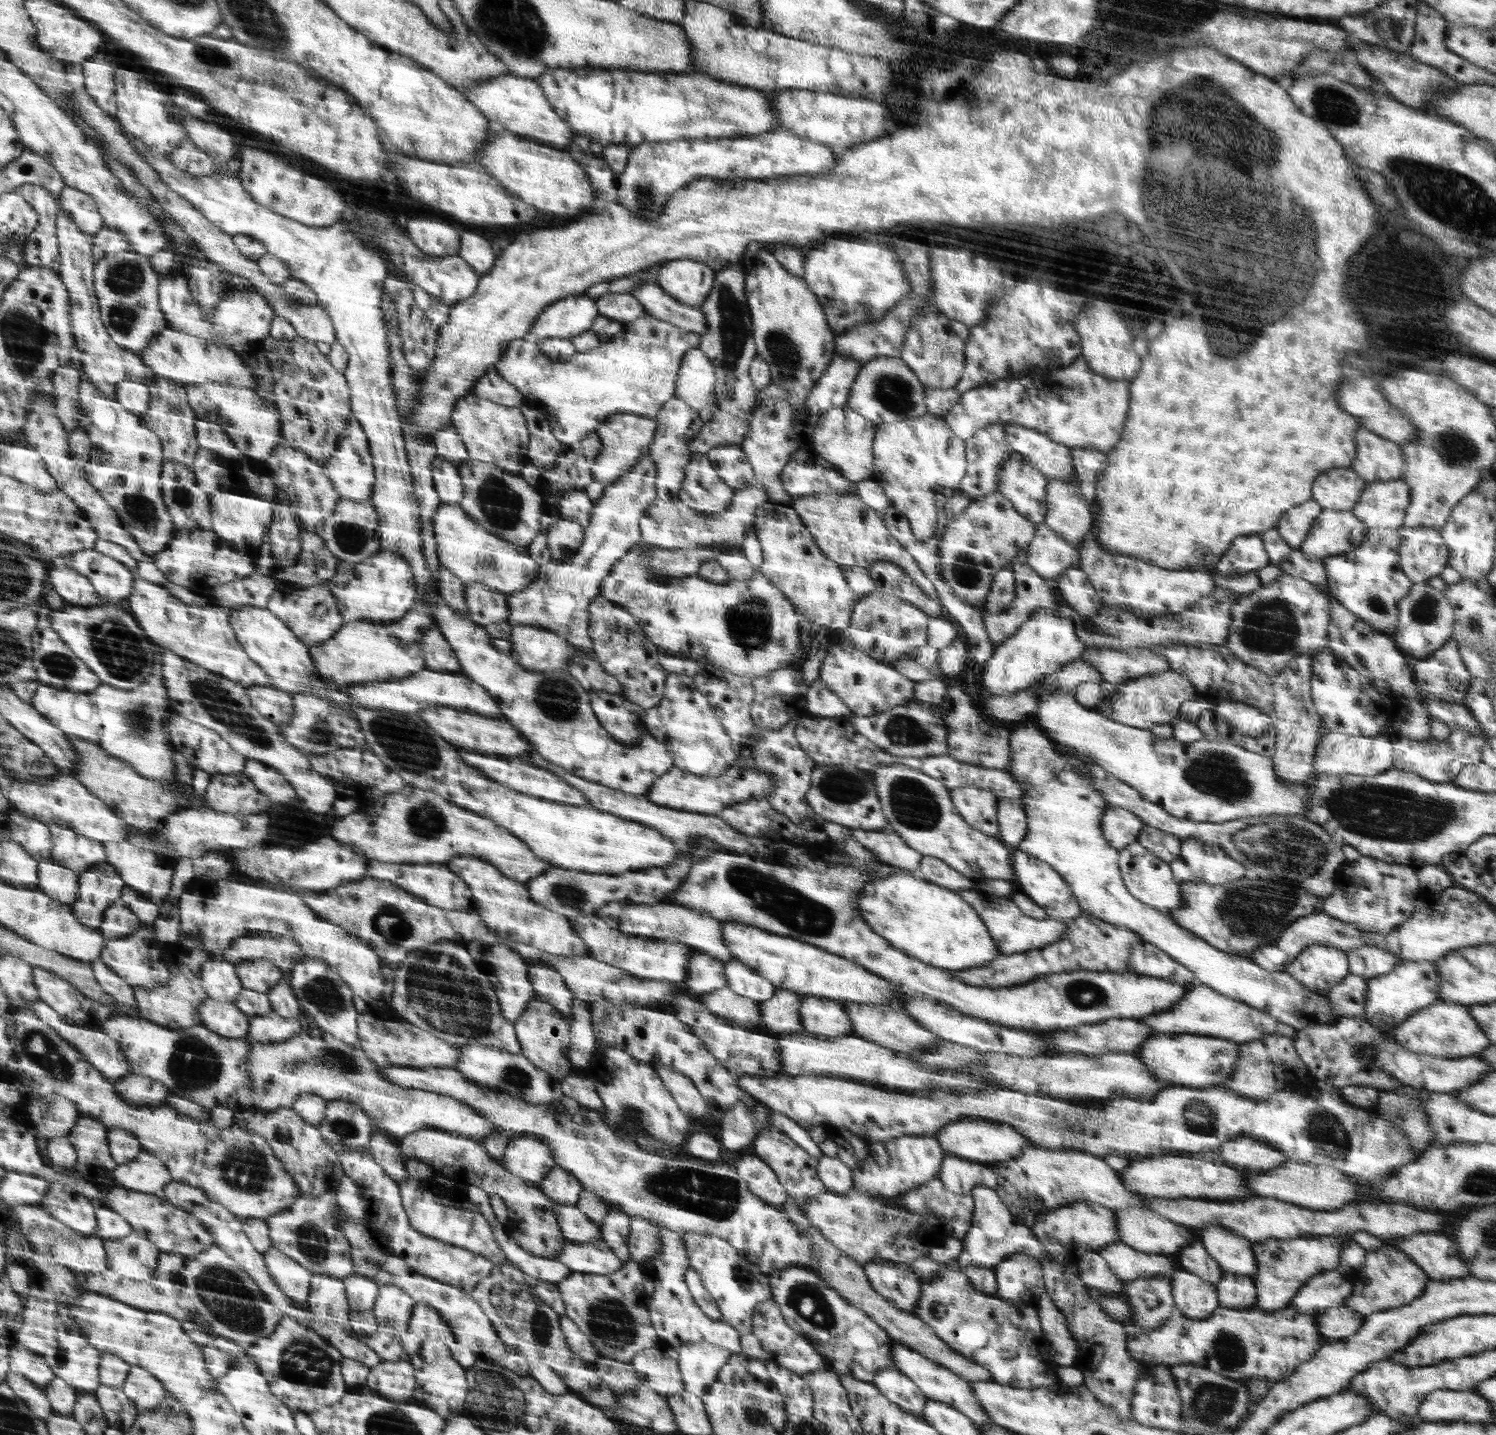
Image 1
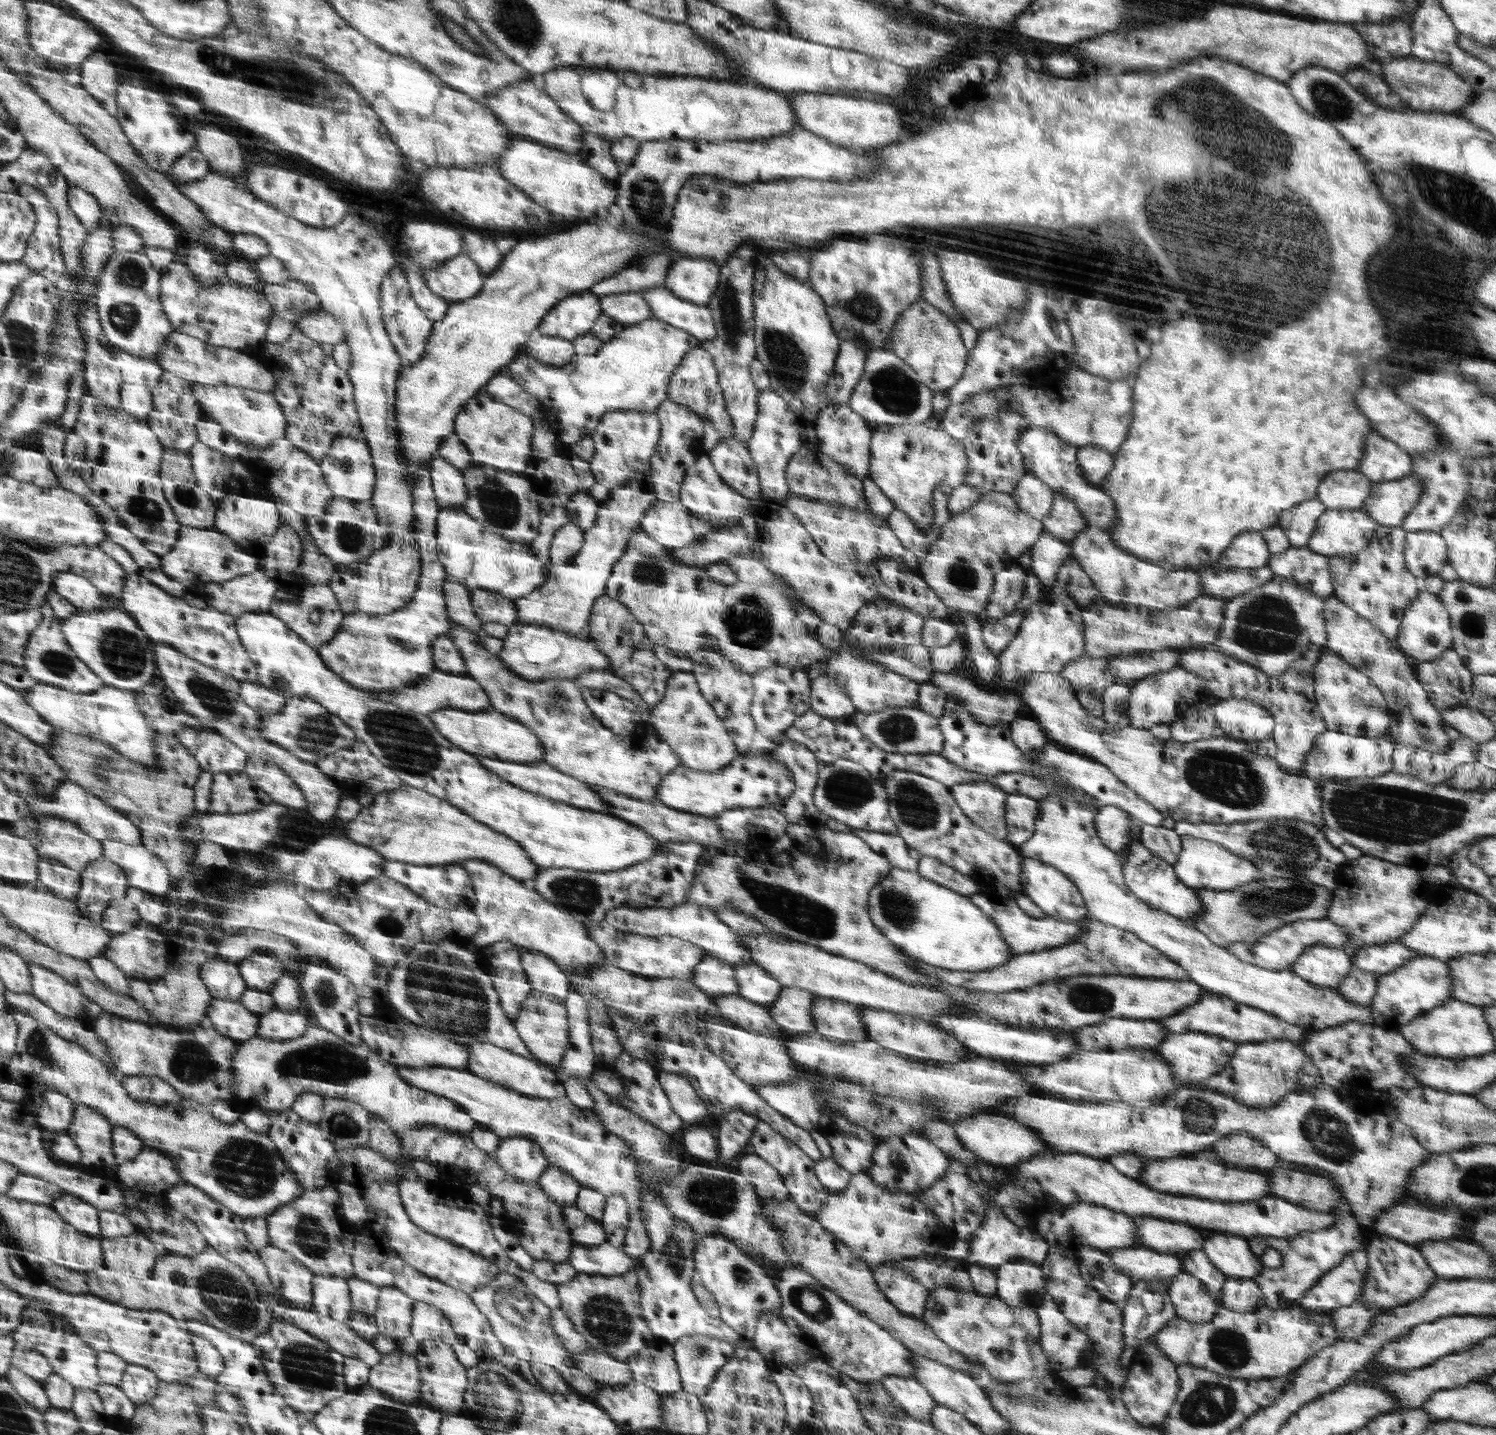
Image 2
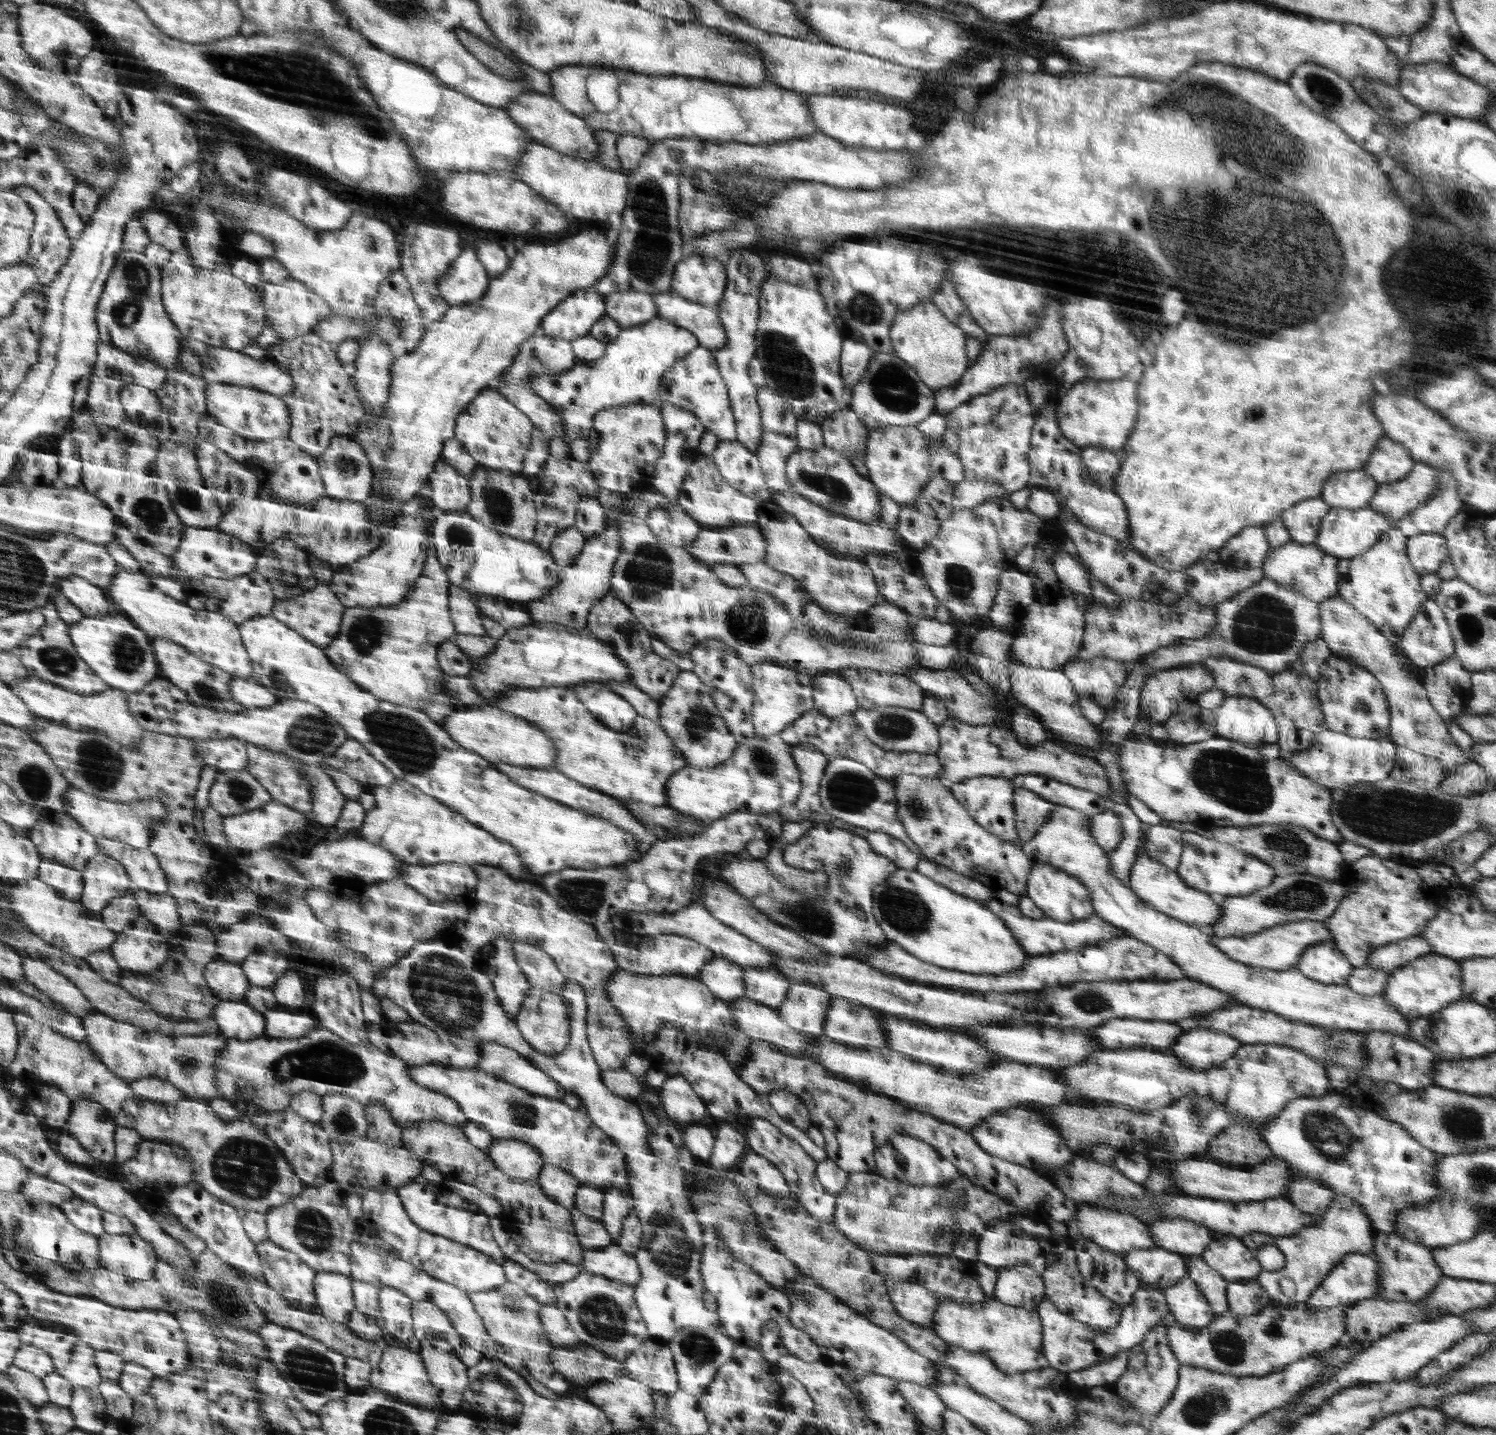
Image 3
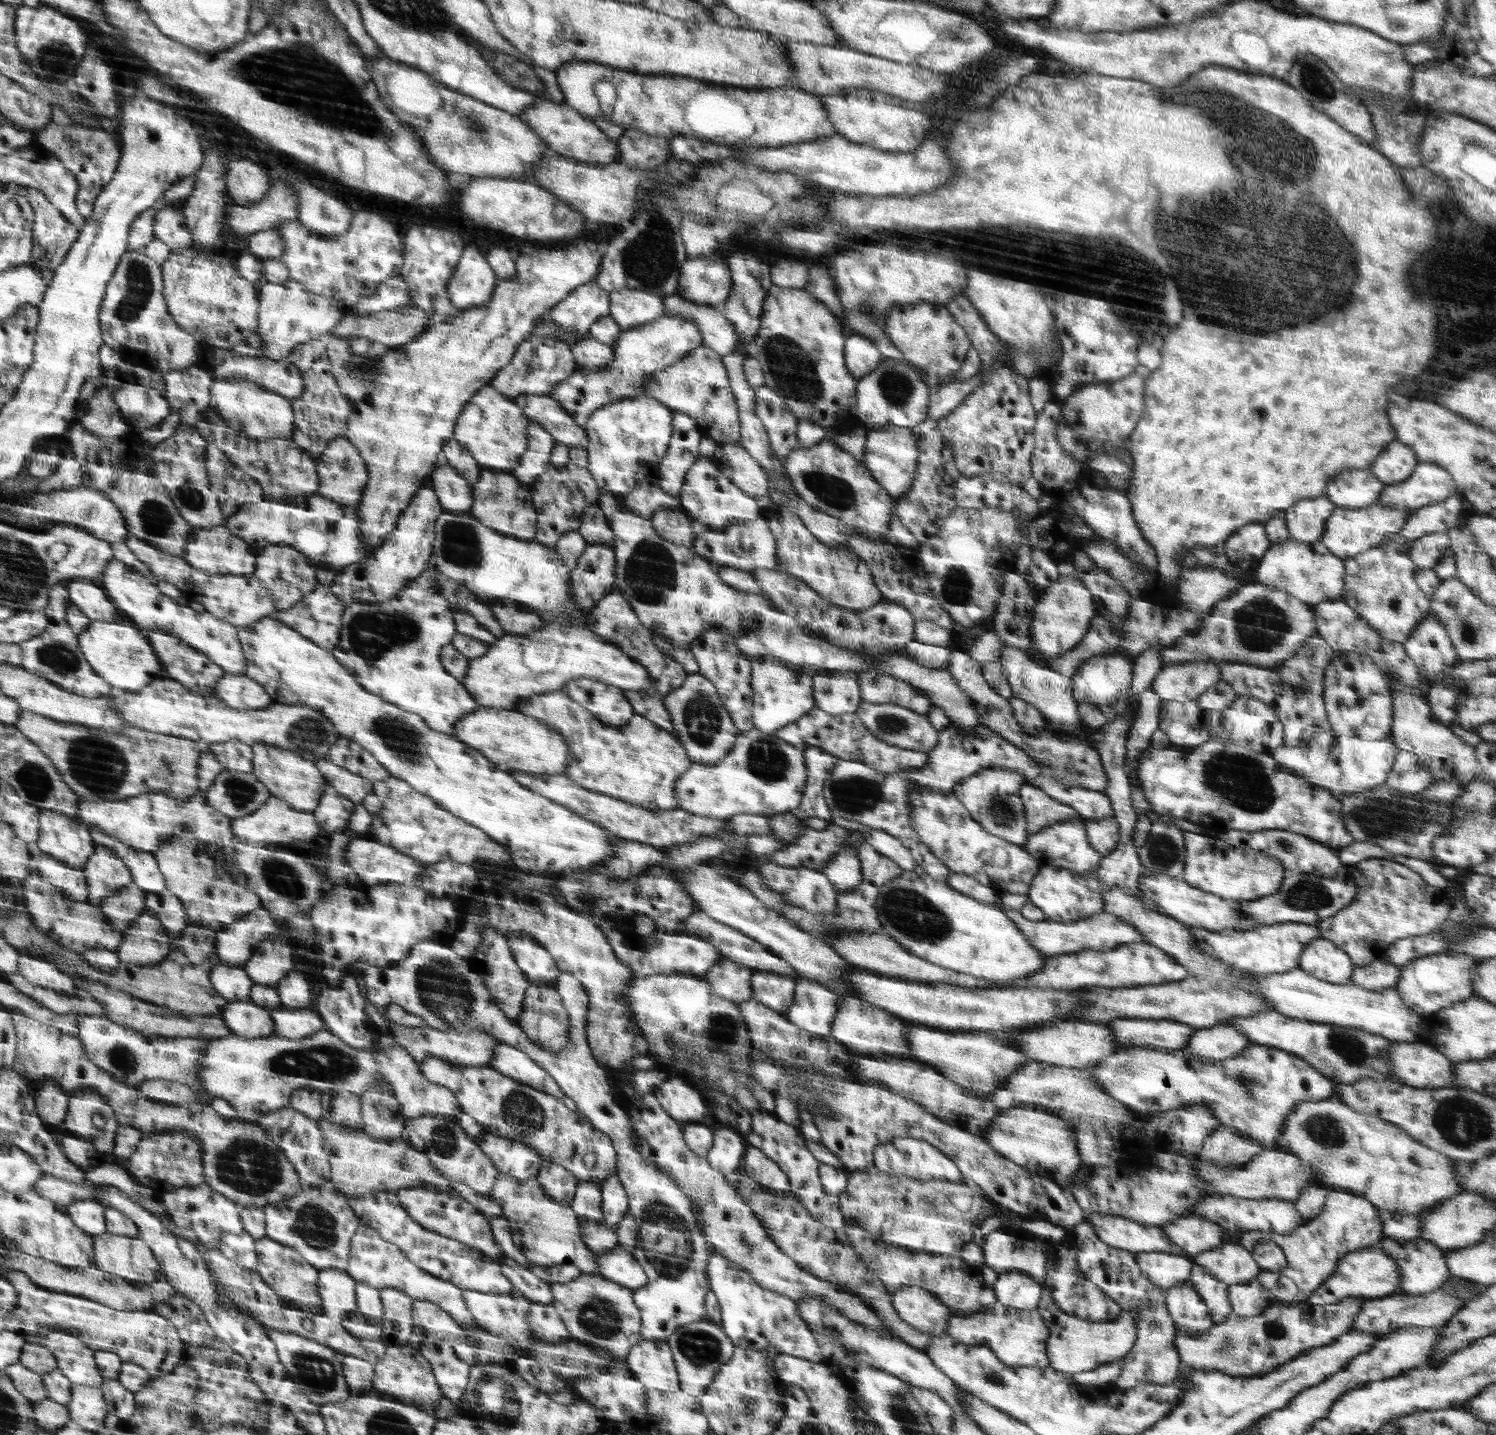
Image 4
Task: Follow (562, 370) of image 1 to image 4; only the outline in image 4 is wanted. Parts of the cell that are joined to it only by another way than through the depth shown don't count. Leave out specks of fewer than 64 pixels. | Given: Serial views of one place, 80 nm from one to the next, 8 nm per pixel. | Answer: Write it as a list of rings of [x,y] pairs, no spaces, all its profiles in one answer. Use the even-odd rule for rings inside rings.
[[[665,314],[656,321],[622,330],[618,341],[612,346],[614,360],[611,365],[596,372],[575,369],[568,378],[554,385],[548,395],[566,409],[578,426],[586,429],[587,420],[595,410],[620,400],[639,398],[641,394],[646,396],[641,386],[649,381],[651,374],[682,360],[704,341],[702,331],[698,330],[693,320],[687,320],[679,314]]]

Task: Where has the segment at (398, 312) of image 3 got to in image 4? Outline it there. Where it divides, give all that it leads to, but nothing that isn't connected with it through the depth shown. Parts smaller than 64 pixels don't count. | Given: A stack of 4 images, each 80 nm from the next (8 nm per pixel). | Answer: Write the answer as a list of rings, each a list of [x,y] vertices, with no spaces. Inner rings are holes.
[[[394,275],[382,284],[377,292],[363,297],[358,302],[358,315],[372,315],[386,310],[401,310],[413,304],[405,280]]]

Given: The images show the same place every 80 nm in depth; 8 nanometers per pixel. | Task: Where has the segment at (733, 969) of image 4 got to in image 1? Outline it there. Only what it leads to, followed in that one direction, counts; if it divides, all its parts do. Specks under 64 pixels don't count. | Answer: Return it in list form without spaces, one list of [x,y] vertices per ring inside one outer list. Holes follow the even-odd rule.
[[[694,952],[692,960],[688,966],[688,977],[683,982],[688,986],[689,992],[693,994],[712,993],[720,989],[726,989],[729,985],[728,975],[726,975],[726,966],[721,959],[714,958],[713,955],[704,952]]]

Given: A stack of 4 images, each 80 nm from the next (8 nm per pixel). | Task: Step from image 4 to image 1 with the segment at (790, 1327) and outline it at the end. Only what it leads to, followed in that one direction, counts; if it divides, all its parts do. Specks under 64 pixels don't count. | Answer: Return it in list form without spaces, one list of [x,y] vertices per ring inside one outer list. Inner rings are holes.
[[[690,1231],[683,1234],[690,1268],[700,1275],[704,1289],[712,1295],[716,1306],[722,1312],[722,1320],[730,1322],[740,1334],[750,1334],[756,1305],[773,1298],[767,1274],[763,1273],[757,1264],[746,1260],[739,1250],[721,1236]]]

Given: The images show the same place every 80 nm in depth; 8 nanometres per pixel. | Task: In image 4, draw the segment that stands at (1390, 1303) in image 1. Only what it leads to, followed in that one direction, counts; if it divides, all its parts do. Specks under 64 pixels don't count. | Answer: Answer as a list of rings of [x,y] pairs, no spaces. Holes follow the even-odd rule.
[[[1383,1236],[1378,1244],[1386,1254],[1389,1254],[1399,1270],[1400,1288],[1395,1294],[1424,1295],[1439,1290],[1451,1276],[1445,1261],[1445,1251],[1435,1244],[1414,1237],[1410,1240],[1398,1240]]]

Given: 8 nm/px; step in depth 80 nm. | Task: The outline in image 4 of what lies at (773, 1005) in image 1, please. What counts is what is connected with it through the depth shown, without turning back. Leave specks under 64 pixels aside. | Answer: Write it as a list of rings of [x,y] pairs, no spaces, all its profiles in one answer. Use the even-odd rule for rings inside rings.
[[[799,976],[795,979],[794,1004],[788,1007],[784,1016],[811,1034],[828,1036],[838,1010],[838,995],[816,981]]]

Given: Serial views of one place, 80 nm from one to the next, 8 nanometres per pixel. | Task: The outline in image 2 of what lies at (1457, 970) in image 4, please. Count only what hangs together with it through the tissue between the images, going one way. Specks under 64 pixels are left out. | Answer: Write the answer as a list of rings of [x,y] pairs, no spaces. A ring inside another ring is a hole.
[[[1416,956],[1391,973],[1378,977],[1376,994],[1372,997],[1370,1011],[1378,1027],[1387,1031],[1398,1030],[1400,1026],[1404,1026],[1415,1017],[1425,1015],[1450,1001],[1450,991],[1451,978],[1445,961],[1430,956]]]

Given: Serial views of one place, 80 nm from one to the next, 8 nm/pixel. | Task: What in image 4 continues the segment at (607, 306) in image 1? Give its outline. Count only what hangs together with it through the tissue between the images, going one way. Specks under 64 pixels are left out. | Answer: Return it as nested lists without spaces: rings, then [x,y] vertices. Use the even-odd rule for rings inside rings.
[[[622,289],[609,294],[609,316],[622,330],[645,325],[665,315],[664,297],[636,289]]]

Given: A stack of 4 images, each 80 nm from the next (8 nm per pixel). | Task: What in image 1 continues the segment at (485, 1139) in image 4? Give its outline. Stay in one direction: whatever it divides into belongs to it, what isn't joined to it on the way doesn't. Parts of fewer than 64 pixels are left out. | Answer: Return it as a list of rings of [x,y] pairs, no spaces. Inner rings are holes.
[[[522,1135],[516,1139],[510,1139],[506,1145],[506,1151],[504,1151],[504,1157],[499,1160],[521,1179],[537,1185],[544,1180],[555,1165],[557,1166],[555,1159],[550,1154],[550,1148],[542,1142],[540,1137],[538,1135]]]

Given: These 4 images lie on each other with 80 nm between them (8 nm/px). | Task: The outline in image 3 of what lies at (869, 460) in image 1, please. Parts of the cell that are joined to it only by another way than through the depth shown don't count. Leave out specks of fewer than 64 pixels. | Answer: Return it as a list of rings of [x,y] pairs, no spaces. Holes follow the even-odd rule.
[[[853,409],[835,410],[826,414],[820,425],[825,446],[848,455],[853,464],[855,456],[864,458],[870,432]]]

